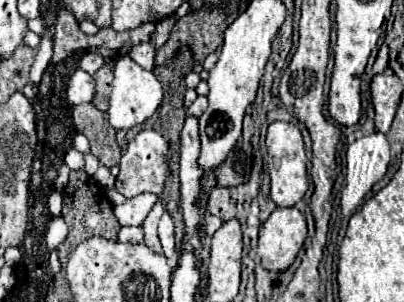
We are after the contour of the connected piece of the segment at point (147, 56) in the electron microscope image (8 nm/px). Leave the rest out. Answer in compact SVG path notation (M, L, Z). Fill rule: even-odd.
M144 42L144 44L138 44L130 50L128 54L138 66L142 66L144 70L152 70L154 68L154 56L156 56L156 48L150 44L150 42Z

